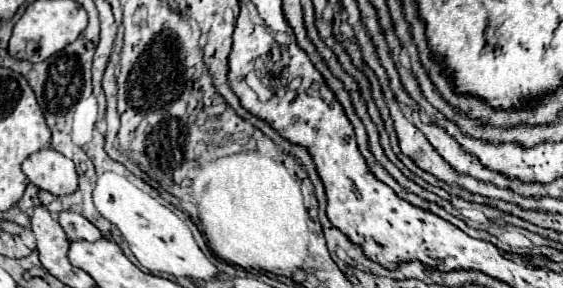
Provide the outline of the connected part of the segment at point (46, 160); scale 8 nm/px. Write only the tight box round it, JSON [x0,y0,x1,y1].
[23,147,77,195]

